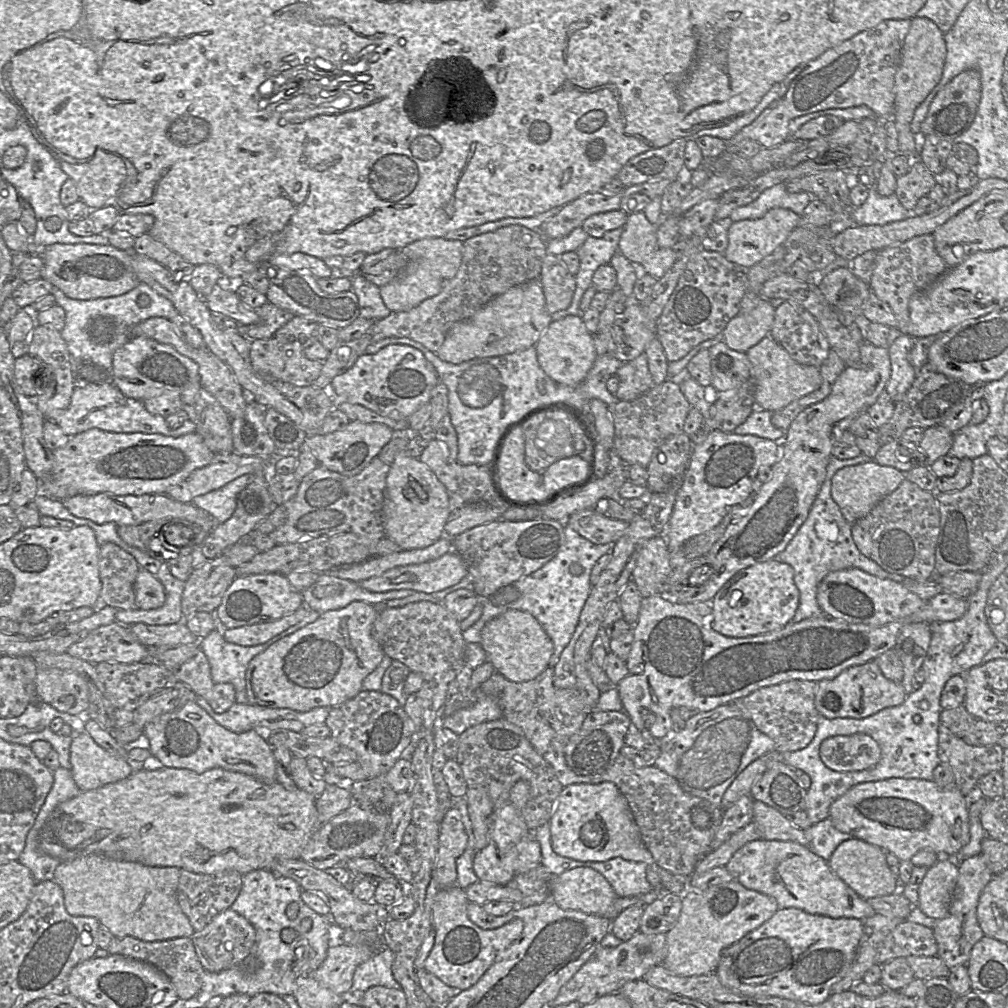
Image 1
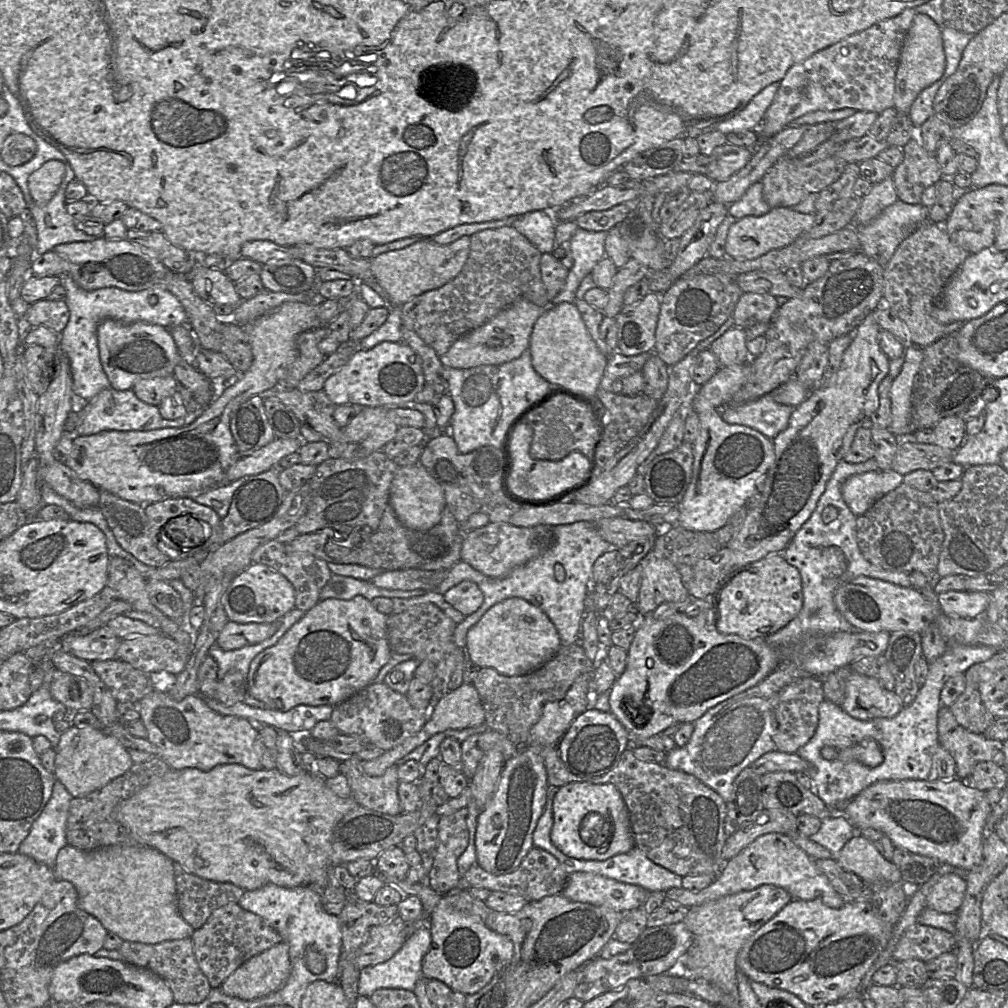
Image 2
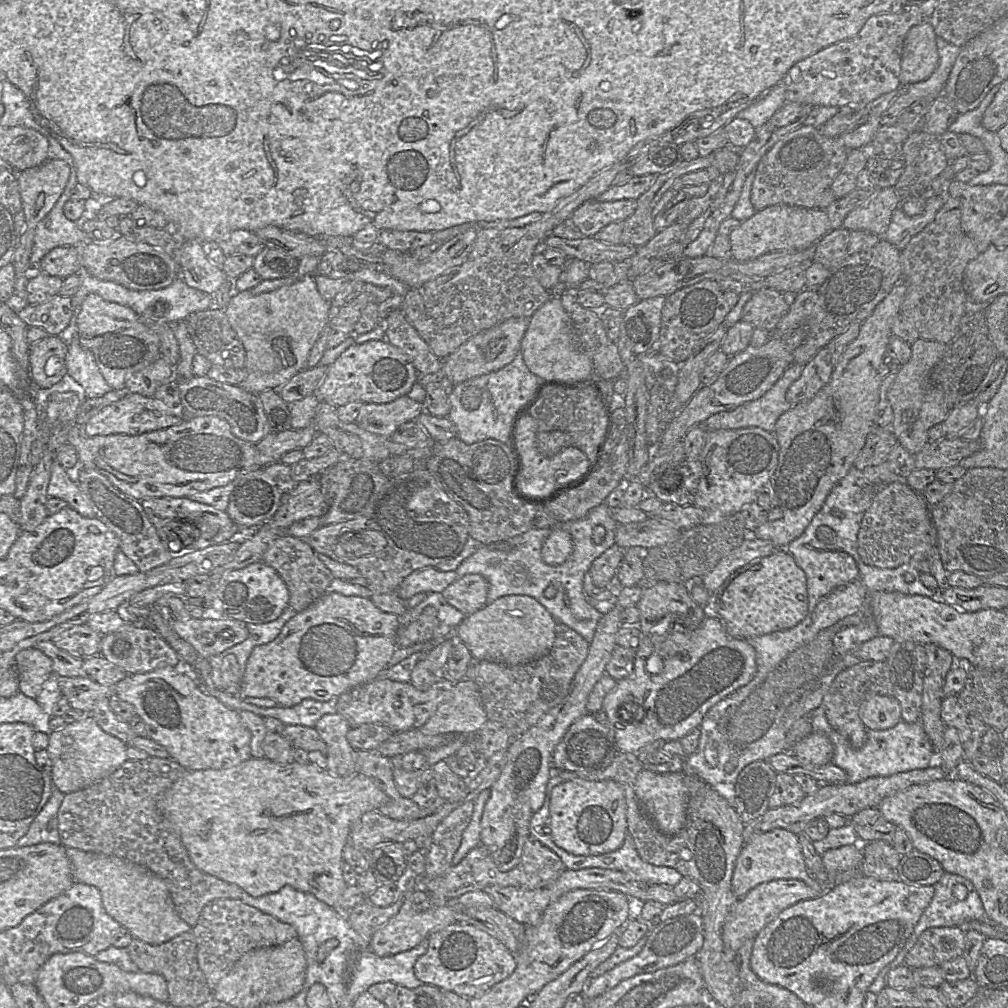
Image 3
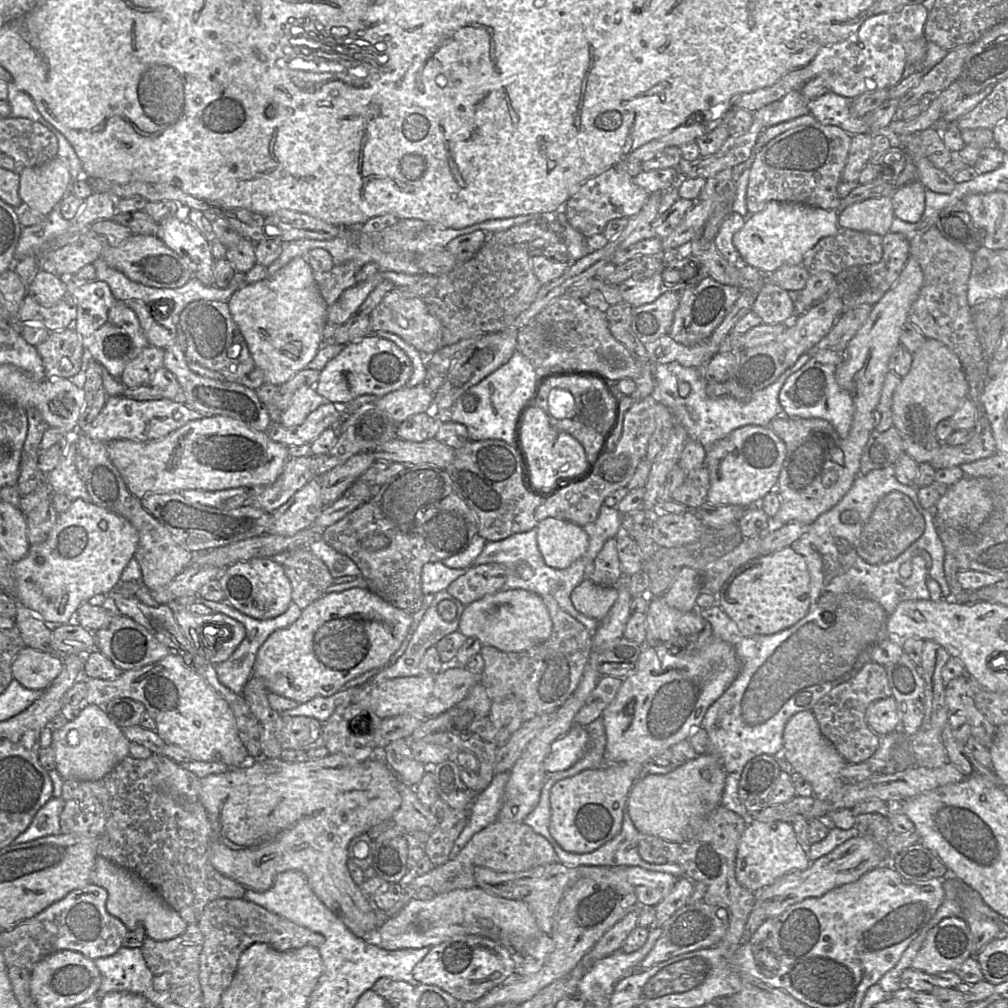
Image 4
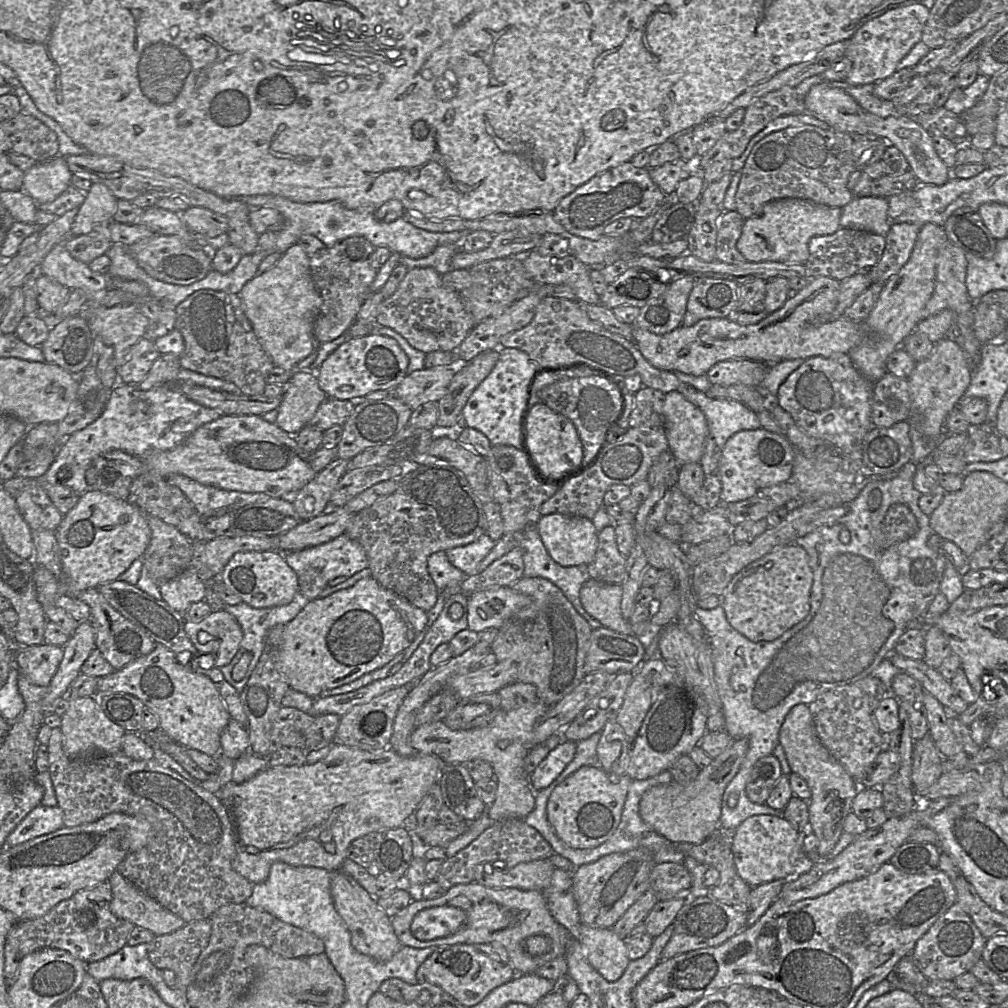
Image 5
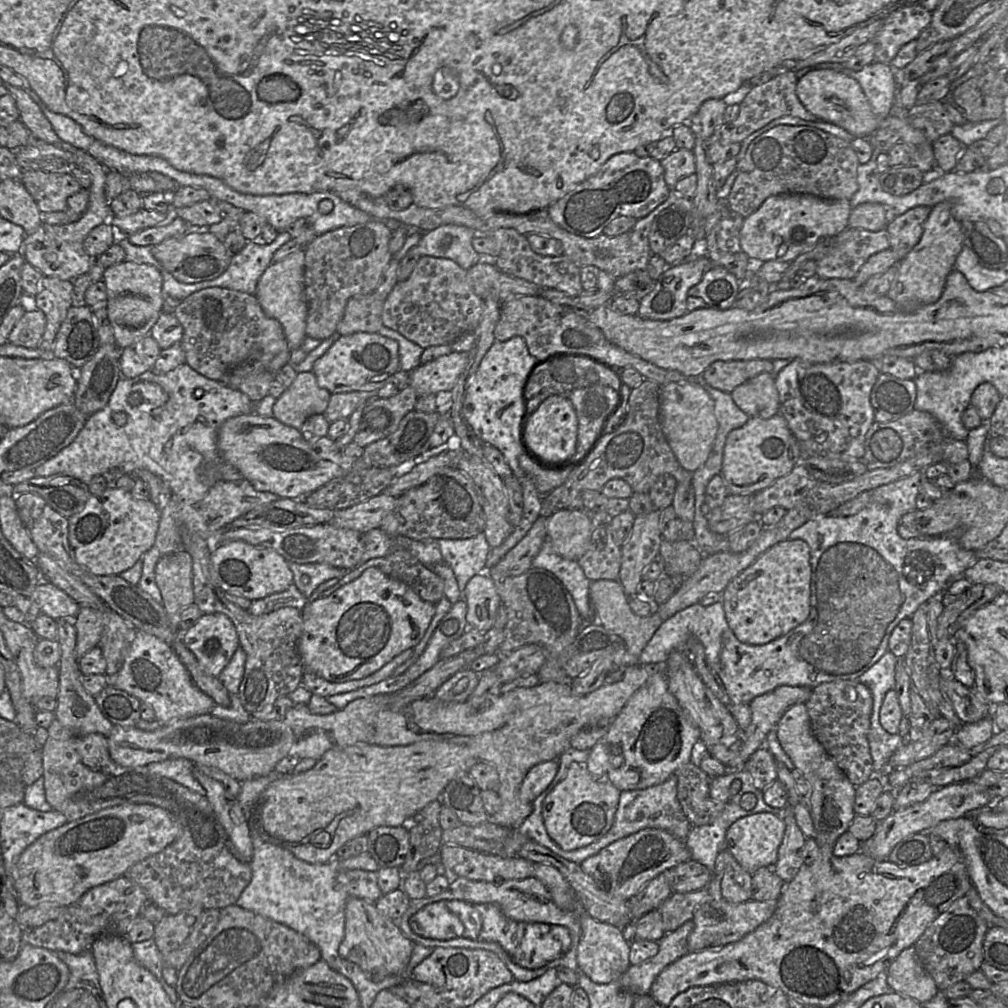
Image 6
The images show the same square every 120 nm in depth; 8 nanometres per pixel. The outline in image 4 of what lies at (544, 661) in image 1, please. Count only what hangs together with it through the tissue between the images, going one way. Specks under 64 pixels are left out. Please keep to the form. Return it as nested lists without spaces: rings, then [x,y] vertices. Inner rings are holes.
[[[514,589],[488,595],[464,608],[459,632],[466,638],[477,638],[483,646],[492,646],[503,652],[522,652],[546,641],[552,632],[552,620],[543,599],[534,592]]]

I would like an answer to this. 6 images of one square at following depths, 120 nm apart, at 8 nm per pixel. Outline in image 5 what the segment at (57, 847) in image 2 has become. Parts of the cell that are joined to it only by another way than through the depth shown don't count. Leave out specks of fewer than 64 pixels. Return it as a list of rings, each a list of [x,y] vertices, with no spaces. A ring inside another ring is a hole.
[[[59,806],[35,807],[9,834],[6,847],[20,845],[64,827],[63,810]]]

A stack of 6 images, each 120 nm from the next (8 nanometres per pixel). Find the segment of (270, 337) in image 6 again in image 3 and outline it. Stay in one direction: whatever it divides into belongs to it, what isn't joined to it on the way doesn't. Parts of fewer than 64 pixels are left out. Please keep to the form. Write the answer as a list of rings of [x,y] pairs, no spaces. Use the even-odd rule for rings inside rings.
[[[217,307],[189,314],[183,320],[196,348],[196,353],[208,359],[212,365],[243,369],[246,351],[241,340],[223,311]]]

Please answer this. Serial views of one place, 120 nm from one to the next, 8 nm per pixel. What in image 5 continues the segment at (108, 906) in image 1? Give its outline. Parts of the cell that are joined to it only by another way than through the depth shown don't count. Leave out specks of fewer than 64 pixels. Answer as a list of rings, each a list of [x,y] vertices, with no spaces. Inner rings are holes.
[[[118,870],[107,881],[112,889],[110,910],[116,917],[148,929],[155,936],[169,934],[186,924],[179,916],[126,880]]]

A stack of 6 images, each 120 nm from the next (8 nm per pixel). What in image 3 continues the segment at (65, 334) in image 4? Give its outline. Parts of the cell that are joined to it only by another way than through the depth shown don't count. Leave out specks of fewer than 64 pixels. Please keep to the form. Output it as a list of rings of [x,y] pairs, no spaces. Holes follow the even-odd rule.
[[[48,335],[30,345],[30,376],[35,387],[50,388],[67,373],[68,345],[61,336]]]

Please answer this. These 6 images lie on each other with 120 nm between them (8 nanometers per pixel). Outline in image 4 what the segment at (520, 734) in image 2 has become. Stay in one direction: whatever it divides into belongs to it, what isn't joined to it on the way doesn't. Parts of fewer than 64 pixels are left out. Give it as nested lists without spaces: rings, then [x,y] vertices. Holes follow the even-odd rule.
[[[553,595],[544,596],[544,603],[552,620],[550,637],[522,652],[503,652],[483,646],[480,655],[484,669],[480,683],[492,702],[514,700],[520,708],[523,722],[556,711],[577,688],[588,660],[593,636],[583,624],[565,612]]]

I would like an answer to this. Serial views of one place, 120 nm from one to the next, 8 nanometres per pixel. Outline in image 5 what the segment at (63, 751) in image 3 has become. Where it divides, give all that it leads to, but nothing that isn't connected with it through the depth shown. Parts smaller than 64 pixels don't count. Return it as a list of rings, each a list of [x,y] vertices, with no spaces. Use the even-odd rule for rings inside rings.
[[[95,696],[67,698],[69,705],[61,716],[60,728],[63,734],[63,749],[68,757],[77,759],[90,753],[115,753],[121,750],[126,731],[106,716]]]

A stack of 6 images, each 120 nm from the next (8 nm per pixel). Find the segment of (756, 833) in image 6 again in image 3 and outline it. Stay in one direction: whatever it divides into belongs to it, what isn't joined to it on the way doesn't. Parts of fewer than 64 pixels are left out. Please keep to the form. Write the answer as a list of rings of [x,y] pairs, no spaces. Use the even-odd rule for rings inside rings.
[[[781,828],[756,834],[743,845],[735,863],[731,885],[735,896],[741,898],[756,886],[778,879],[801,880],[822,894],[822,885],[808,874],[798,836]]]

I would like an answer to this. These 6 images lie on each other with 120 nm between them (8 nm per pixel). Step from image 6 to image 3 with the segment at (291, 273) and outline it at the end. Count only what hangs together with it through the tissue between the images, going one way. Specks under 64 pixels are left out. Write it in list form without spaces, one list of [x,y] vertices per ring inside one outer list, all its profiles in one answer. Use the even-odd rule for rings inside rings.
[[[304,275],[295,282],[271,292],[253,295],[250,290],[245,290],[232,296],[223,311],[244,346],[245,369],[248,373],[238,386],[256,394],[268,389],[278,391],[295,374],[307,369],[307,359],[313,345],[323,329],[330,326],[329,309],[330,301],[325,300],[319,293],[314,275]]]

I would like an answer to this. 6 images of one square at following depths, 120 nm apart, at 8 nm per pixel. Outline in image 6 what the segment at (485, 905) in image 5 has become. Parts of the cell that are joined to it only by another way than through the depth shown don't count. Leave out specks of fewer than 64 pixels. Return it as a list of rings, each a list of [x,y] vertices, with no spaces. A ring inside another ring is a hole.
[[[452,877],[448,888],[444,892],[436,896],[425,897],[421,900],[411,901],[409,908],[397,921],[397,924],[401,932],[415,945],[422,945],[425,947],[430,947],[432,949],[441,947],[481,949],[491,951],[505,963],[507,968],[511,971],[514,979],[520,982],[529,982],[537,977],[540,977],[549,969],[557,968],[559,966],[564,966],[570,968],[573,971],[578,971],[577,951],[581,937],[579,913],[577,911],[572,910],[563,910],[556,906],[547,888],[543,885],[542,882],[540,882],[535,877],[530,877],[523,880],[506,880],[497,882],[475,881],[468,880],[462,877]],[[443,900],[458,900],[475,904],[494,904],[501,909],[505,916],[515,921],[528,923],[546,923],[550,925],[564,926],[569,930],[572,940],[571,946],[562,957],[549,962],[545,966],[538,969],[526,969],[515,964],[511,960],[510,956],[504,951],[504,949],[498,943],[495,942],[476,941],[463,937],[459,939],[440,941],[426,939],[415,934],[411,930],[409,925],[410,918],[424,906]]]

